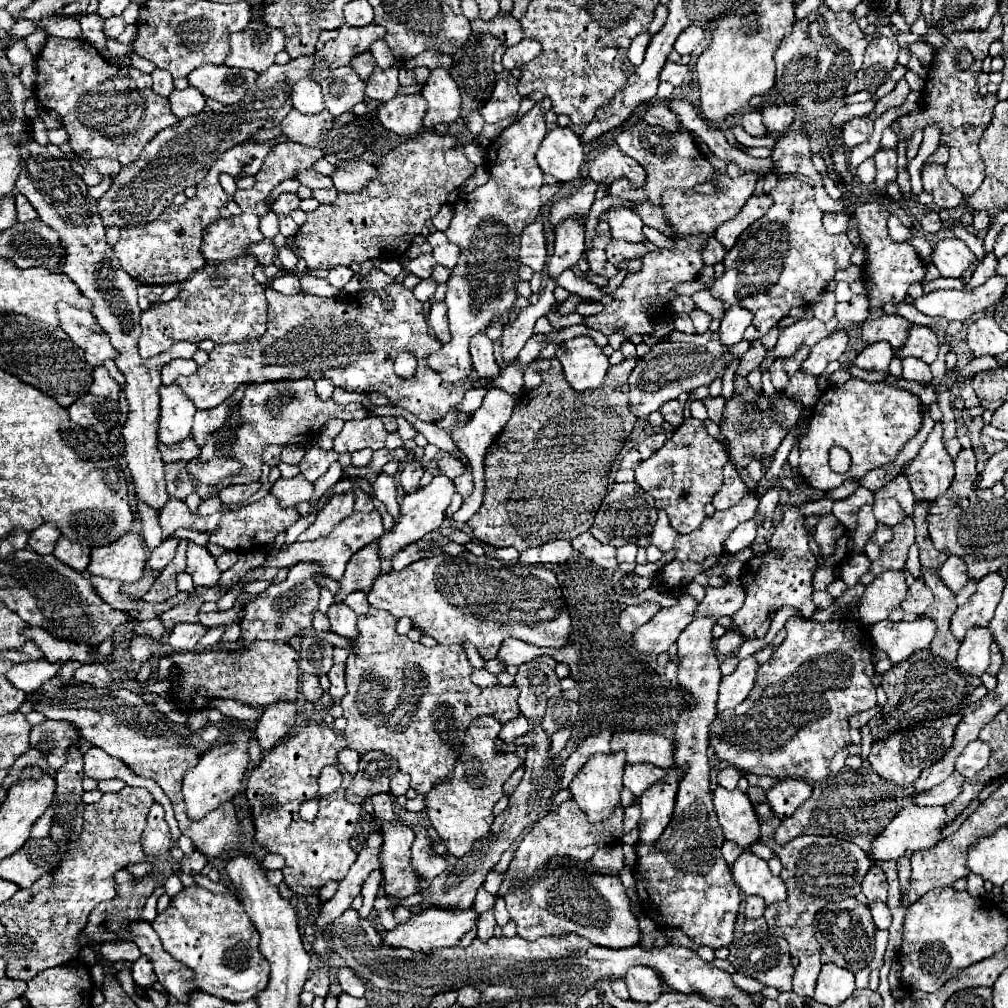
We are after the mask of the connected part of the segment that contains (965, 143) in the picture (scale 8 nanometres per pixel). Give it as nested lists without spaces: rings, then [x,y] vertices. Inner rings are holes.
[[[994,14],[994,18],[990,20],[990,26],[986,30],[938,28],[938,32],[948,40],[948,44],[938,50],[934,48],[934,60],[928,68],[928,80],[922,90],[924,104],[916,112],[898,116],[890,128],[898,134],[900,140],[910,140],[918,130],[924,130],[926,126],[936,124],[940,128],[940,144],[946,144],[948,152],[950,152],[950,160],[946,164],[946,180],[956,190],[960,190],[964,196],[970,196],[980,188],[980,184],[984,180],[984,162],[978,154],[978,142],[982,138],[982,132],[990,124],[994,106],[998,102],[996,94],[980,96],[976,76],[982,72],[980,66],[982,66],[982,60],[988,56],[990,44],[1002,36],[1002,18],[1000,18],[1000,14]],[[960,48],[968,48],[976,56],[972,68],[966,72],[958,72],[956,64],[954,64],[954,56]]]

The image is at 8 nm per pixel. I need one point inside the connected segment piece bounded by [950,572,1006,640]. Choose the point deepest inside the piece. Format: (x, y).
(978, 611)

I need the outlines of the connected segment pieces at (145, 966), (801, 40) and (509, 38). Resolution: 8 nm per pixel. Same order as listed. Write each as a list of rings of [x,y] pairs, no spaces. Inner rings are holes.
[[[140,956],[134,964],[132,964],[132,976],[134,976],[134,982],[140,986],[140,988],[148,988],[156,982],[156,976],[154,976],[154,970],[152,970],[152,962],[148,956]]]
[[[822,4],[818,10],[814,10],[812,14],[808,14],[802,20],[798,20],[794,24],[792,34],[788,34],[778,48],[776,90],[778,90],[780,98],[788,104],[794,104],[798,114],[806,114],[812,118],[840,110],[844,106],[844,90],[846,90],[848,82],[862,68],[862,58],[864,58],[866,46],[868,46],[868,36],[864,36],[864,32],[858,28],[854,12],[848,12],[848,10],[832,12],[826,4]]]
[[[498,14],[498,16],[496,16],[494,20],[490,20],[490,22],[484,22],[484,20],[480,20],[480,18],[474,18],[470,24],[472,24],[472,30],[474,30],[474,32],[478,32],[478,34],[488,32],[488,34],[504,40],[504,42],[510,44],[510,46],[516,44],[516,42],[520,42],[520,40],[524,38],[524,36],[522,36],[522,26],[520,26],[520,22],[518,22],[518,20],[512,20],[512,16]]]

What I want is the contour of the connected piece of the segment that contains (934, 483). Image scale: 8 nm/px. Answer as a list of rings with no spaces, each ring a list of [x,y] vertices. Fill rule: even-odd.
[[[938,422],[924,442],[918,456],[902,470],[910,488],[920,500],[934,500],[942,496],[954,480],[954,464],[942,444],[942,424]]]

